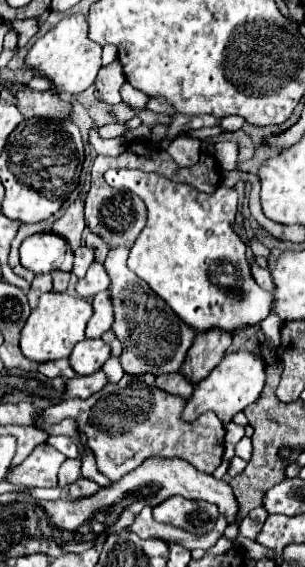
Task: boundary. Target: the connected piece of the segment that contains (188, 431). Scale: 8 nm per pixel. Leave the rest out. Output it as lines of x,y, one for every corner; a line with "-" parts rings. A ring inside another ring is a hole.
124,374
116,384
106,384
90,398
68,398
42,410
44,424
58,424
64,418
78,422
92,446
98,468
110,480
122,478
126,472
140,466
150,456
182,458
196,470
212,474
224,454
224,424
214,412
202,414
194,422
182,420
186,398
168,394
154,384
154,374

